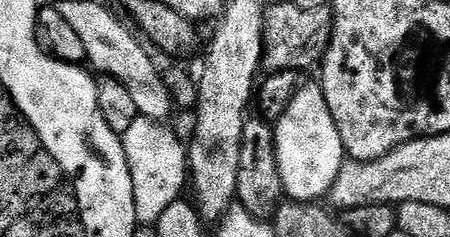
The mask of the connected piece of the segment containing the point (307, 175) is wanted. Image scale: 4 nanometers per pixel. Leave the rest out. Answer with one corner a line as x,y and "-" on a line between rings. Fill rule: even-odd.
301,85
274,126
278,170
282,176
284,193
294,202
316,202
331,191
338,172
346,161
342,136
330,116
326,96
319,85

